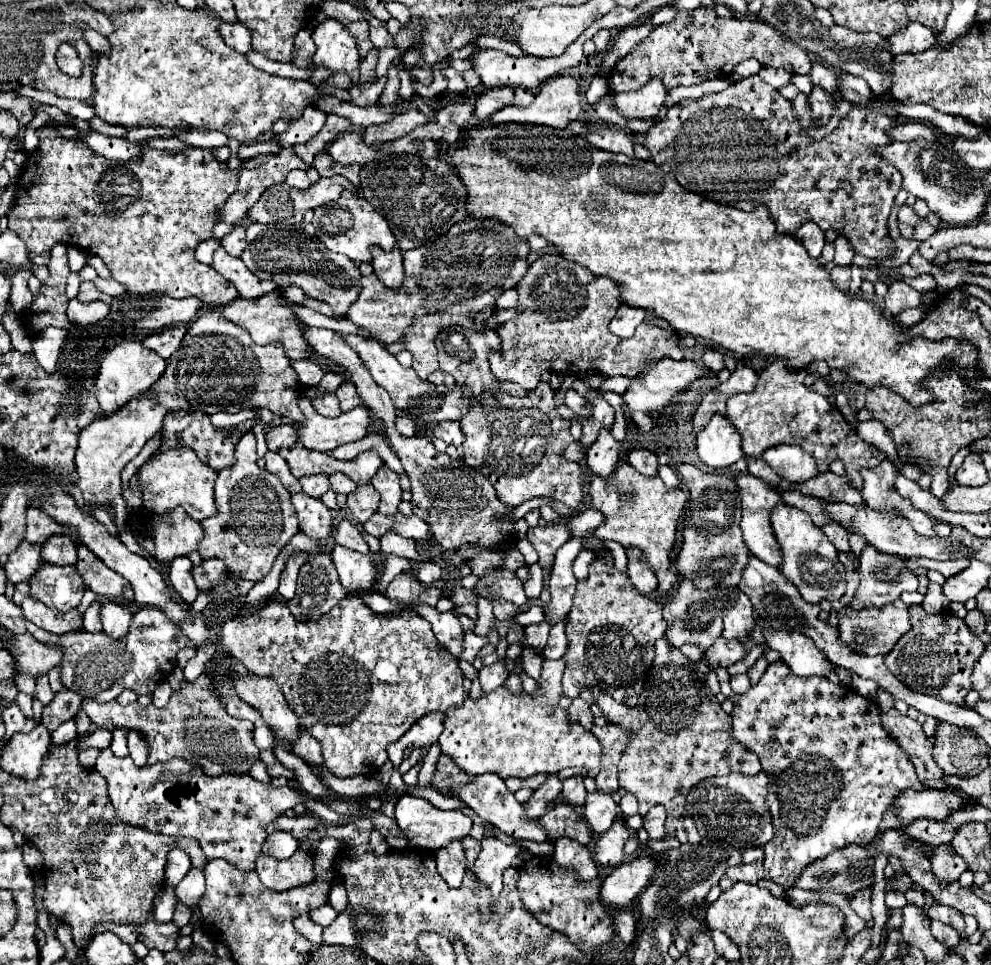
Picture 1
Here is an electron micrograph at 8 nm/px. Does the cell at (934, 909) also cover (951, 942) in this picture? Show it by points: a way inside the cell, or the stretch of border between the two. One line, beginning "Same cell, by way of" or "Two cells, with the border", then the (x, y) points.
Two cells, with the border (930, 920), (938, 920), (950, 924), (953, 928), (955, 928), (955, 930), (957, 930), (957, 932), (959, 932), (959, 934), (963, 935)

